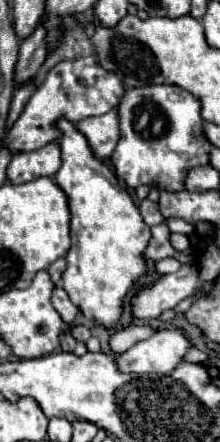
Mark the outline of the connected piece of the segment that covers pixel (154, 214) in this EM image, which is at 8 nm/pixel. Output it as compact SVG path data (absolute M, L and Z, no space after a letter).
M144 199L144 201L140 203L140 213L142 213L142 217L144 217L144 223L150 225L150 227L164 221L164 217L162 217L162 213L160 213L160 209L158 209L158 203L156 203L156 201L150 201L150 199Z

